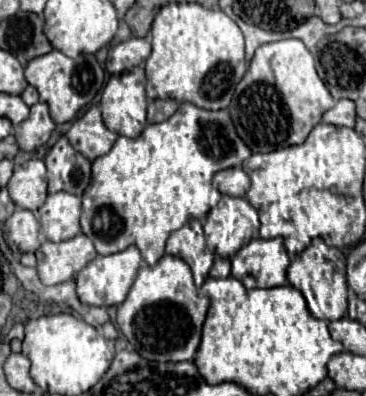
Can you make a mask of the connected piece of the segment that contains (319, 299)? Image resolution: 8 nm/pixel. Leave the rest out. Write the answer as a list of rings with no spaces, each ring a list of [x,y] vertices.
[[[314,238],[310,246],[300,252],[286,270],[288,283],[302,292],[312,316],[322,320],[338,320],[348,308],[348,286],[346,286],[346,256],[328,246],[322,238]]]

